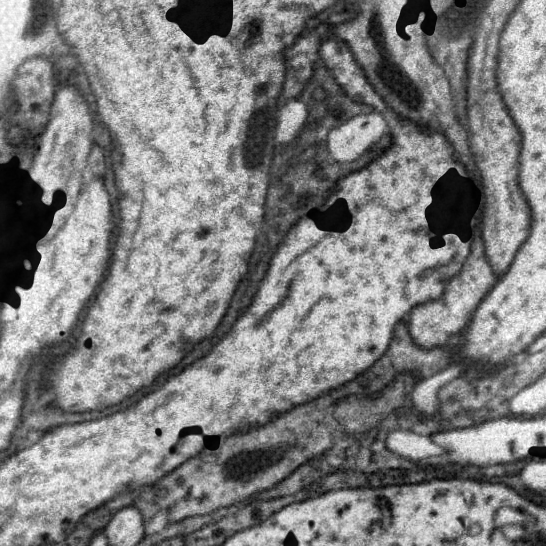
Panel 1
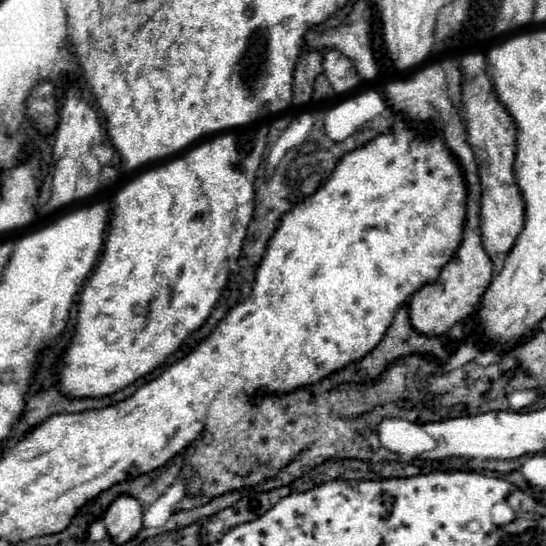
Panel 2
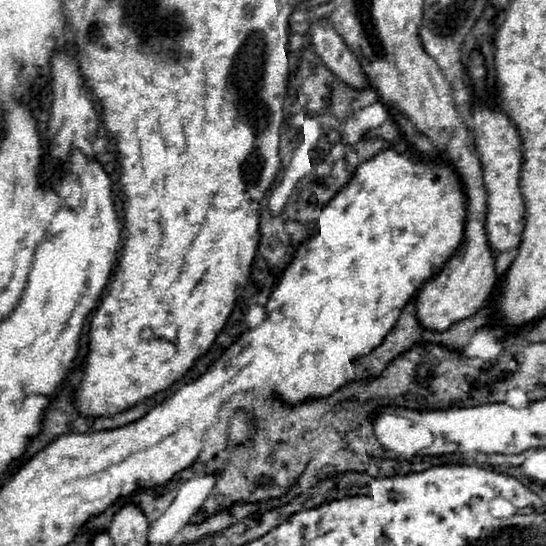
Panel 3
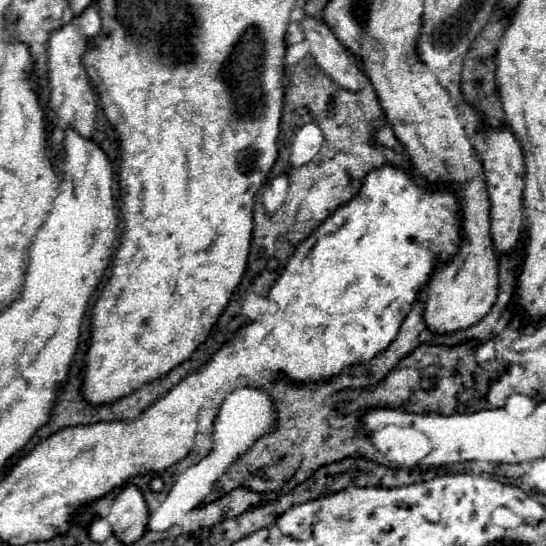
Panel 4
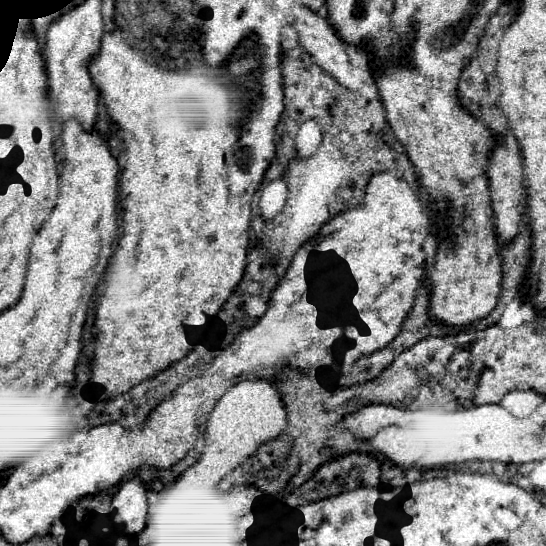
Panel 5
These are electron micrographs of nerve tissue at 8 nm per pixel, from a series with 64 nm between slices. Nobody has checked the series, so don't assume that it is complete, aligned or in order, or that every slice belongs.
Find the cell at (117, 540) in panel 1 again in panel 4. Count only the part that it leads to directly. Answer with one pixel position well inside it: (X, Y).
(129, 513)

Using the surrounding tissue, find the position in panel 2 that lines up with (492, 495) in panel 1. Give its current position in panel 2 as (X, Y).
(490, 491)

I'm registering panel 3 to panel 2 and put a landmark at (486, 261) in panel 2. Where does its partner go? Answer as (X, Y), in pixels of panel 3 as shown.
(488, 262)

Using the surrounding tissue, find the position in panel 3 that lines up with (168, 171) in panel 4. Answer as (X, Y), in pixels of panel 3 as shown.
(170, 180)

